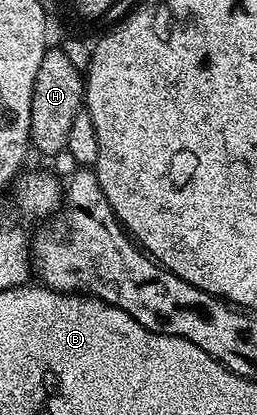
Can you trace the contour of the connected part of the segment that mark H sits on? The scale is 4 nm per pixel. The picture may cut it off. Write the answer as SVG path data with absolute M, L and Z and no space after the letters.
M48 46L37 69L31 98L31 147L43 155L55 155L66 148L73 117L85 107L85 75L69 61L62 46Z

